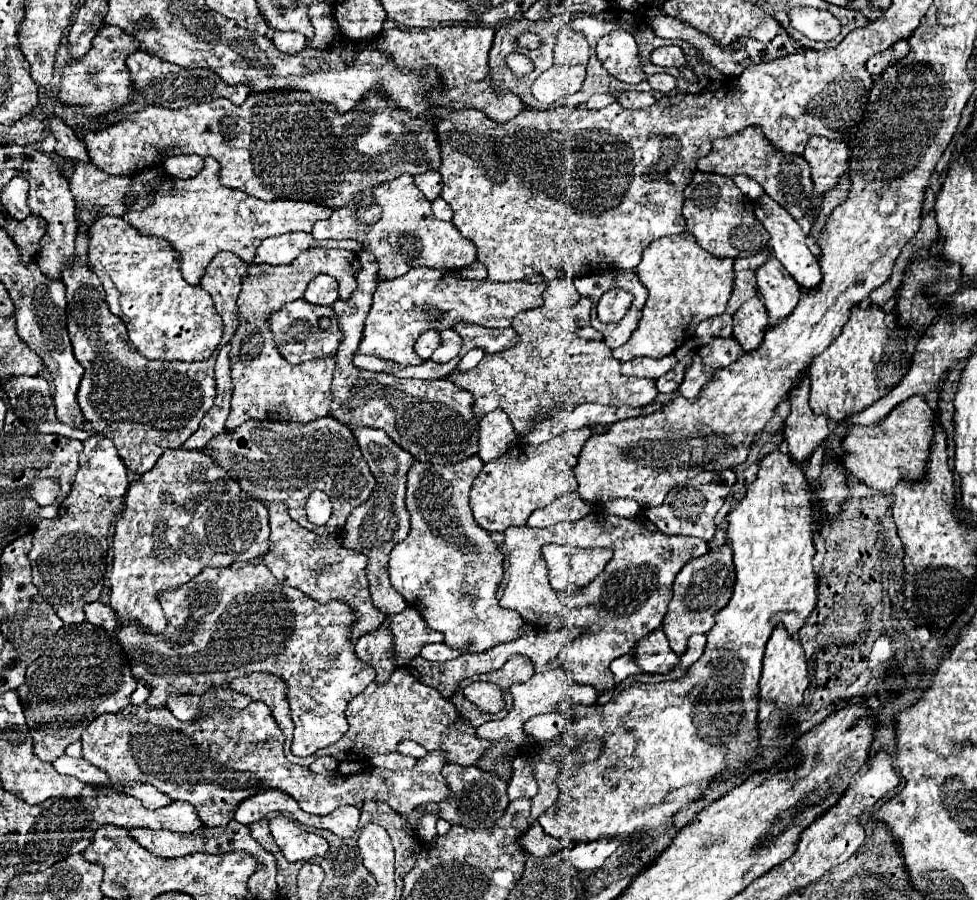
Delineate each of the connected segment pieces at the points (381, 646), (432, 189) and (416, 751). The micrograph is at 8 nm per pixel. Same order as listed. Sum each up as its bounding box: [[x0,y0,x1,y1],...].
[[357,628,395,682],[413,170,441,200],[397,740,421,758]]

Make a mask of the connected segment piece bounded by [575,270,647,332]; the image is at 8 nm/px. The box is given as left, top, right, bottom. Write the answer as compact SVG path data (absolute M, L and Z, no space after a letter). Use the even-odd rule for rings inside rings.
M633 270L623 272L601 272L601 274L592 274L575 277L575 286L577 292L591 299L593 305L591 309L590 323L601 332L601 322L597 317L596 306L600 297L612 287L623 288L633 294L633 304L627 310L627 316L623 322L617 322L617 326L627 326L627 330L635 330L637 326L637 314L641 314L647 300L647 288L639 282L637 274Z

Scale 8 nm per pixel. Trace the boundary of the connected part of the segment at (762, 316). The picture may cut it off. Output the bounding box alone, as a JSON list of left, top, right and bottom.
[733,296,769,350]

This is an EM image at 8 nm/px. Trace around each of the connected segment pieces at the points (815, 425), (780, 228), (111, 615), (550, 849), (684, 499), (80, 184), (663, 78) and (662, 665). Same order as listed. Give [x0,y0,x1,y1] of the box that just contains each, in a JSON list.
[[785,374,829,464],[755,194,821,288],[85,602,117,632],[517,822,573,858],[645,470,735,540],[61,160,131,220],[649,74,677,92],[633,628,679,674]]

